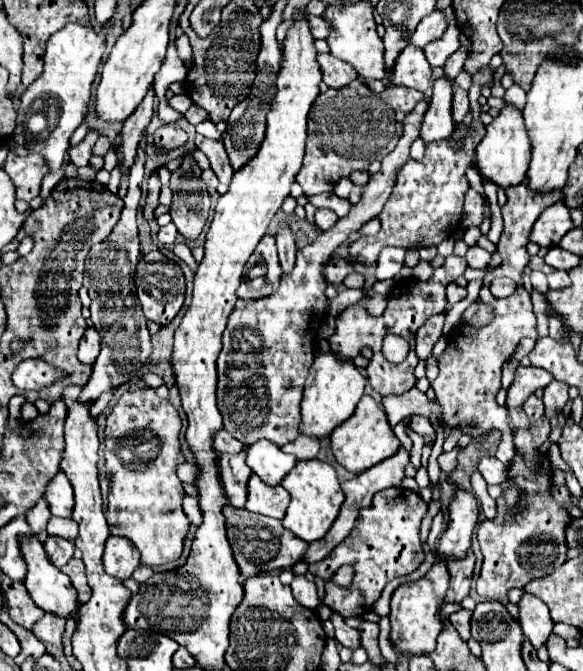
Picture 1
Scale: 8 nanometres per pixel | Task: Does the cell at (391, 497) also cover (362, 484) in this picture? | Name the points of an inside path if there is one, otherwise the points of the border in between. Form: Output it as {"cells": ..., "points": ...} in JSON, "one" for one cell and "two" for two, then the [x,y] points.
{"cells":"two","points":[[347,537],[358,521],[360,510],[372,503],[376,492],[386,488],[401,487]]}

